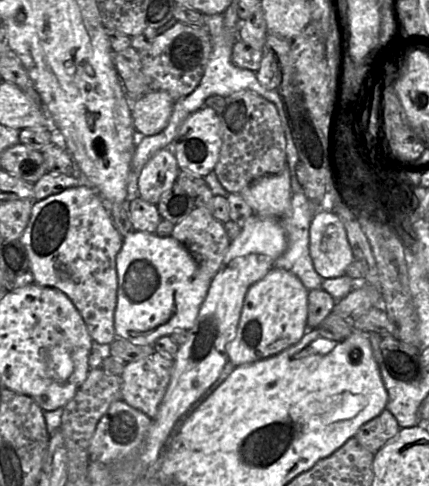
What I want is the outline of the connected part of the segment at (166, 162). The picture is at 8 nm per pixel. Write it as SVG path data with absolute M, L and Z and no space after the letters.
M171 149L159 150L148 160L138 176L139 196L144 201L156 205L174 185L179 171Z

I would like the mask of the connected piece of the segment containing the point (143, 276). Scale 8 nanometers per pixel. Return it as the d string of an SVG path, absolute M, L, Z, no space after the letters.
M133 231L123 238L117 258L118 292L114 316L116 338L134 344L153 345L162 336L185 329L190 330L207 295L213 277L203 271L189 251L171 235L157 236L155 233Z

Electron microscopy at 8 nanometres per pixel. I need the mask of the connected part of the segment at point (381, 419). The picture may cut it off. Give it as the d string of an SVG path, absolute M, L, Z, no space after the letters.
M384 409L379 416L362 425L355 438L360 445L376 454L389 440L400 431L400 426L388 409Z

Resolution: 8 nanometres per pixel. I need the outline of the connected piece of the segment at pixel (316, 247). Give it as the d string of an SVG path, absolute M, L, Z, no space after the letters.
M318 210L309 228L309 254L316 272L324 279L345 275L347 267L355 260L343 221L333 210Z

